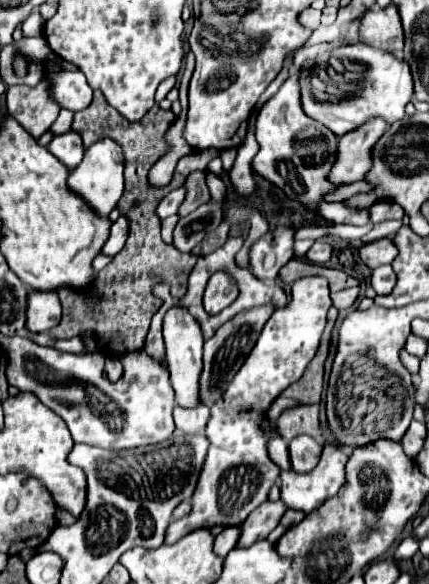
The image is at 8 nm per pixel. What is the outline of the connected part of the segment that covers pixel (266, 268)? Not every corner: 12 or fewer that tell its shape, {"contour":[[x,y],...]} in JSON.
{"contour":[[275,227],[251,247],[257,279],[293,257],[293,231]]}

